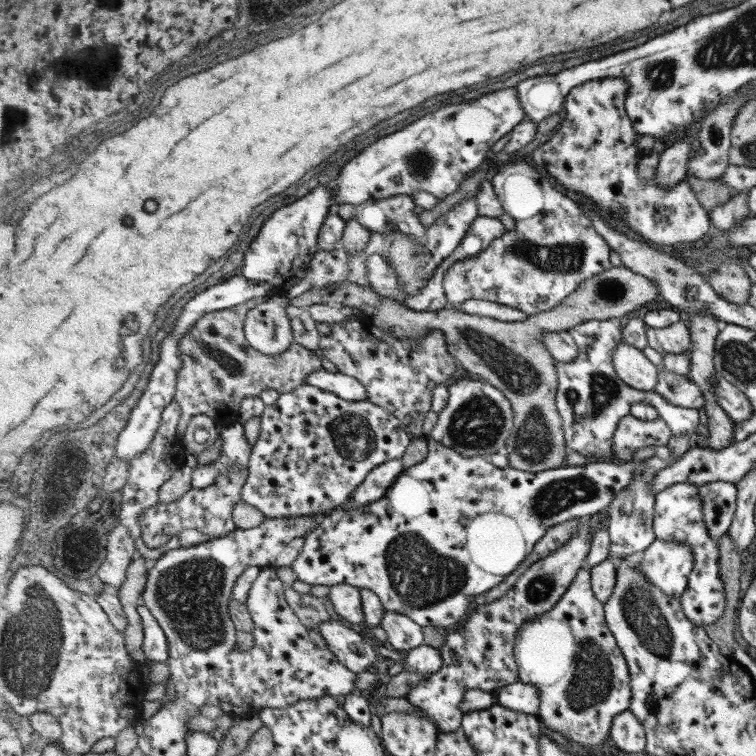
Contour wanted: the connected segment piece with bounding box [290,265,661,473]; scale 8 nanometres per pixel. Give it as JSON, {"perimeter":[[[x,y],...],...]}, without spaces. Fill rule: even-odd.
{"perimeter":[[[622,265],[602,272],[593,279],[587,279],[573,295],[552,311],[531,315],[523,322],[500,321],[463,312],[454,307],[437,312],[416,311],[411,305],[402,305],[373,292],[369,285],[349,281],[311,289],[297,298],[291,298],[290,304],[299,308],[314,304],[355,307],[369,316],[374,329],[379,328],[399,337],[421,338],[431,332],[443,333],[449,351],[460,367],[479,375],[481,380],[495,388],[502,389],[510,398],[514,406],[515,426],[515,432],[506,444],[510,467],[537,473],[566,466],[569,451],[556,401],[559,389],[557,360],[544,343],[544,334],[567,331],[588,320],[626,319],[629,312],[660,298],[660,288],[655,280],[648,280],[633,268]]]}

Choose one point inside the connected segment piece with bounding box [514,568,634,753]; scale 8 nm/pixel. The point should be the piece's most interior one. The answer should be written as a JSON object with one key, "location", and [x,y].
{"location":[570,653]}

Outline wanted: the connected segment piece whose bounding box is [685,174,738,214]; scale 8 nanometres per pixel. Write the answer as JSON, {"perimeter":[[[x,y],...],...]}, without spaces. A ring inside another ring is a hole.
{"perimeter":[[[687,174],[687,183],[691,186],[693,194],[697,196],[699,204],[707,210],[707,214],[717,205],[726,203],[729,199],[737,194],[730,186],[726,186],[720,179],[718,180],[701,180],[692,174]]]}

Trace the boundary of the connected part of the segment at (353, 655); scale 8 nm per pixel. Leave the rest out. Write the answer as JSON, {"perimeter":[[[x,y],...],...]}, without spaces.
{"perimeter":[[[335,617],[322,622],[318,628],[328,648],[349,670],[355,674],[373,670],[377,660],[376,648],[365,642],[359,632],[344,626]]]}

